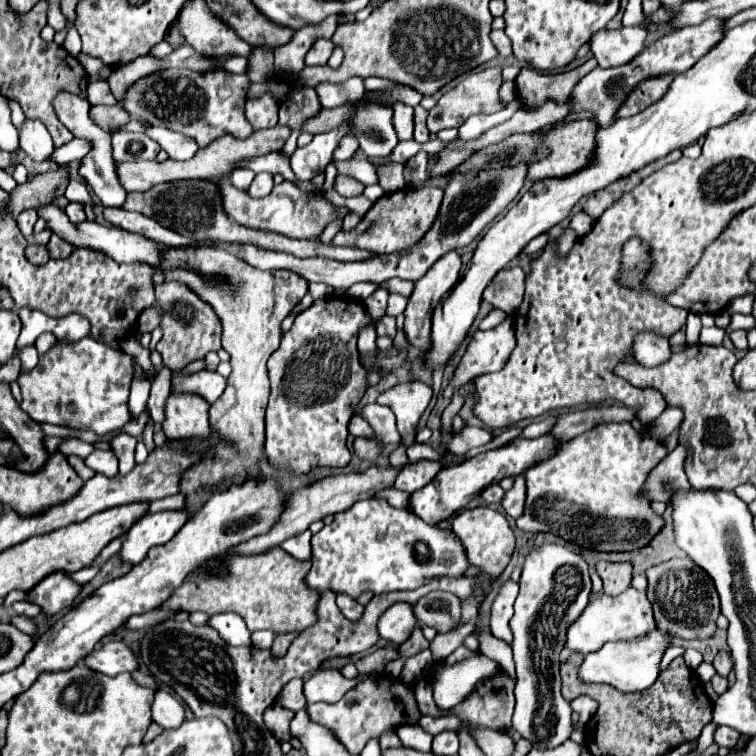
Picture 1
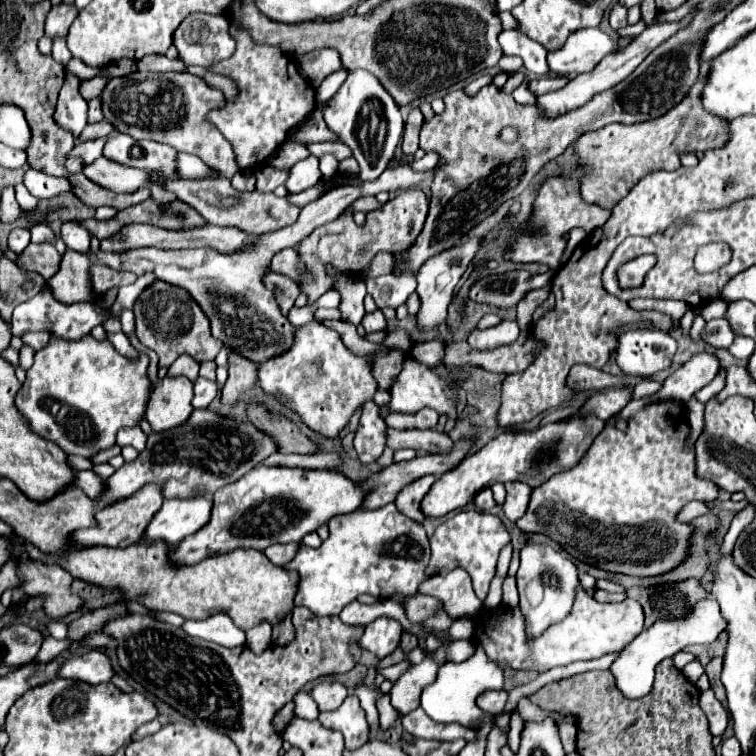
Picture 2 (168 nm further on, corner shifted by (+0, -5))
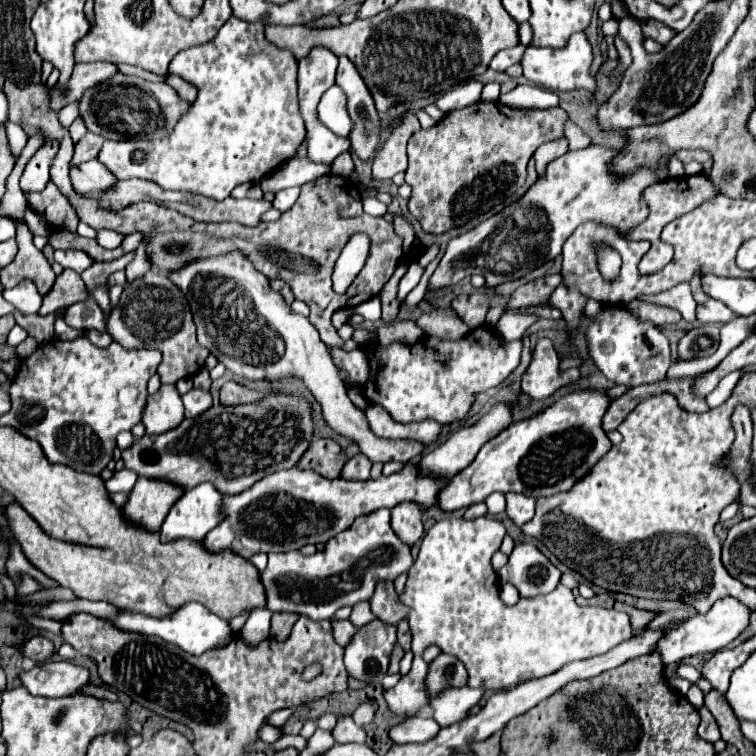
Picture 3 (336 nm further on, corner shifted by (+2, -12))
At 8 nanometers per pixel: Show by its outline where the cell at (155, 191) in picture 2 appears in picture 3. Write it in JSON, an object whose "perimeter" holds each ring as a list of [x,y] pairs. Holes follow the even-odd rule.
{"perimeter":[[[143,239],[143,242],[144,243],[141,241],[139,248],[135,250],[135,260],[131,260],[131,262],[127,264],[127,280],[129,280],[129,282],[133,282],[135,278],[143,276],[143,274],[151,268],[149,260],[145,258],[145,256],[147,256],[147,254],[145,254],[147,240]]]}

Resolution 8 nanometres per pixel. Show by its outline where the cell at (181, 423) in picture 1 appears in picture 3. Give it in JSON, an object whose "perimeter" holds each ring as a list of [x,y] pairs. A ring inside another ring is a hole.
{"perimeter":[[[163,384],[145,404],[141,422],[149,434],[163,434],[183,420],[183,402],[173,384]]]}

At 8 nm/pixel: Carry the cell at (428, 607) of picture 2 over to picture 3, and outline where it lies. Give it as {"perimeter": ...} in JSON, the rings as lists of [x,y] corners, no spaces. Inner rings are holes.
{"perimeter":[[[387,580],[377,582],[377,588],[369,604],[371,604],[373,614],[385,624],[397,624],[409,612],[409,608],[399,602],[399,594],[395,592],[393,582],[387,582]]]}

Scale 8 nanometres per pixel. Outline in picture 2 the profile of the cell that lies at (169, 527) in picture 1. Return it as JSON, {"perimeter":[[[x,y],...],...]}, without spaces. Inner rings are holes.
{"perimeter":[[[197,495],[183,501],[165,501],[147,525],[143,541],[163,541],[169,547],[177,545],[181,539],[199,531],[209,521],[211,505],[211,497],[205,495]]]}

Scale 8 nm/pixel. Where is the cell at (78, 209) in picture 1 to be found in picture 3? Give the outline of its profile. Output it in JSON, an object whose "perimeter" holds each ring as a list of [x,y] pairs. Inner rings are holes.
{"perimeter":[[[55,250],[55,262],[77,274],[85,272],[93,264],[93,260],[81,250]]]}

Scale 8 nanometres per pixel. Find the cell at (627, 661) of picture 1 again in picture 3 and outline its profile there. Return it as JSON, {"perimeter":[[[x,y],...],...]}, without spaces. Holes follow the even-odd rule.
{"perimeter":[[[721,598],[713,604],[713,608],[707,614],[693,616],[685,624],[681,624],[677,630],[669,632],[661,640],[661,644],[657,644],[657,652],[661,652],[661,658],[665,664],[679,662],[693,654],[717,652],[717,650],[725,648],[727,644],[731,644],[749,626],[749,616],[751,616],[751,610],[745,608],[741,602],[737,602],[733,598]]]}

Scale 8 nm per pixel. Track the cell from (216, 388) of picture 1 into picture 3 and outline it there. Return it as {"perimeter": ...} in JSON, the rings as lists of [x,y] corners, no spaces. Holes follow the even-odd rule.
{"perimeter":[[[193,388],[183,396],[183,404],[185,404],[185,418],[195,418],[211,408],[211,394]]]}

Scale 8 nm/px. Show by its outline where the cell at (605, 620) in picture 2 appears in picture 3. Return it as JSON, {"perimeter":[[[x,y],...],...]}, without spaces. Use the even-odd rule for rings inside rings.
{"perimeter":[[[487,516],[477,520],[451,518],[433,524],[421,542],[419,556],[407,572],[405,590],[399,594],[401,604],[409,608],[407,620],[413,632],[413,654],[421,656],[427,646],[437,646],[441,652],[459,658],[467,672],[469,688],[505,690],[525,680],[541,678],[557,672],[563,664],[585,660],[609,652],[617,644],[631,638],[631,624],[625,612],[615,612],[597,606],[577,606],[575,596],[567,586],[557,586],[553,592],[519,600],[515,606],[505,606],[499,598],[497,573],[492,568],[491,556],[499,550],[505,536],[505,526]]]}

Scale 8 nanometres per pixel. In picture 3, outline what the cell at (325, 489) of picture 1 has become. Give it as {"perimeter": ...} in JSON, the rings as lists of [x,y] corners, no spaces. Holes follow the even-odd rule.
{"perimeter":[[[503,402],[495,404],[485,416],[481,416],[473,426],[467,426],[467,428],[461,428],[459,432],[455,432],[445,444],[441,444],[437,450],[433,450],[431,454],[423,456],[419,466],[423,468],[423,472],[433,472],[437,476],[445,476],[445,478],[453,478],[457,472],[461,472],[463,468],[467,468],[473,458],[477,456],[477,452],[481,450],[481,446],[485,442],[489,442],[493,436],[497,436],[501,430],[505,430],[507,426],[511,424],[511,408]]]}

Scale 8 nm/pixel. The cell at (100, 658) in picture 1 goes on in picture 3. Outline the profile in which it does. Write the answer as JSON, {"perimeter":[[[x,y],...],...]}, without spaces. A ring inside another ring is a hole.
{"perimeter":[[[57,660],[37,664],[35,668],[21,672],[19,680],[23,688],[27,688],[33,696],[45,698],[61,698],[75,694],[81,686],[89,682],[89,670],[83,666],[75,666],[73,662]]]}

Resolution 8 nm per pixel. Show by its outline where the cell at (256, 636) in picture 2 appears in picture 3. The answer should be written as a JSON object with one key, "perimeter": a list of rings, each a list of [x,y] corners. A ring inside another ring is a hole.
{"perimeter":[[[255,608],[249,614],[249,620],[245,622],[245,626],[241,628],[241,636],[245,638],[245,642],[249,646],[259,644],[261,640],[269,638],[269,624],[271,624],[271,614],[267,608]]]}

